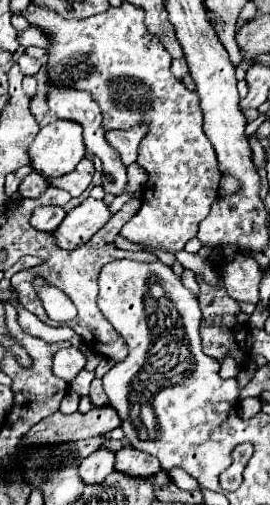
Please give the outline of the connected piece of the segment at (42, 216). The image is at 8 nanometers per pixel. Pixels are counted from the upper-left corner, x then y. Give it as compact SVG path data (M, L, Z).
M37 207L31 215L31 223L37 231L55 231L63 221L65 211L61 207Z

